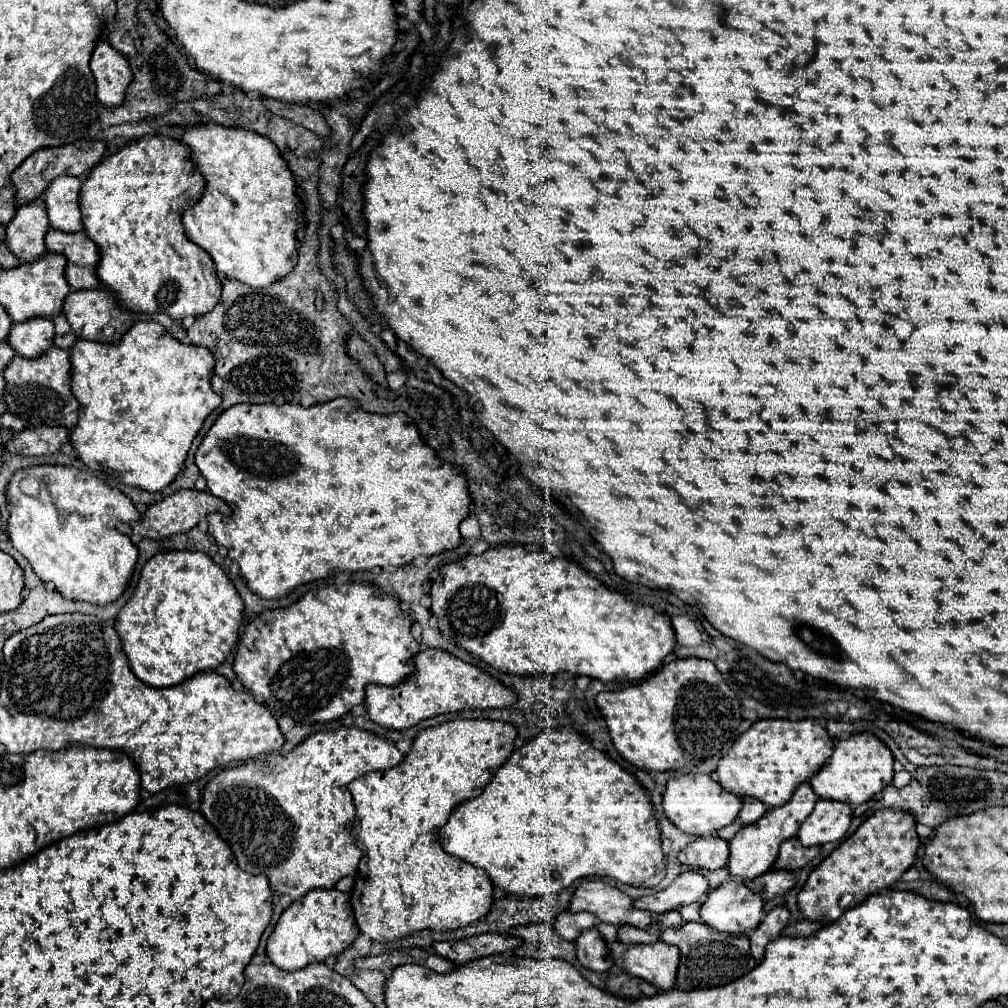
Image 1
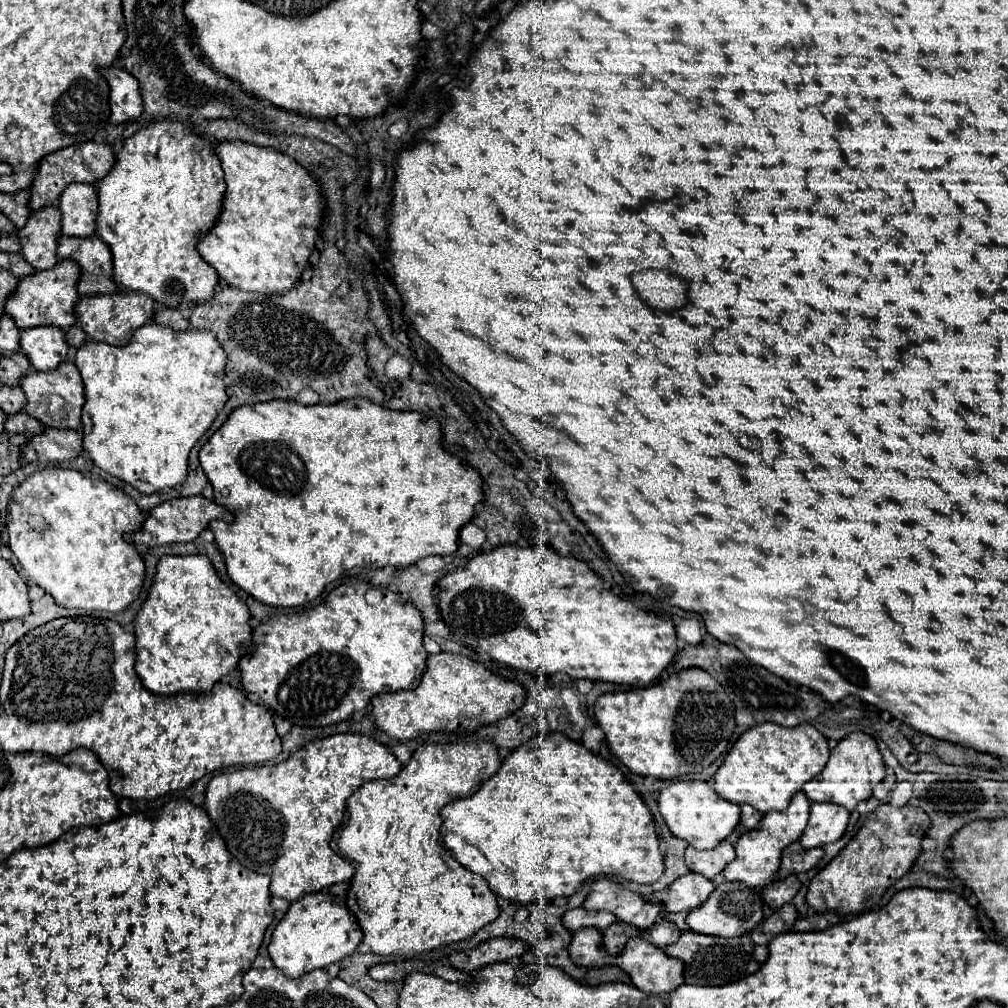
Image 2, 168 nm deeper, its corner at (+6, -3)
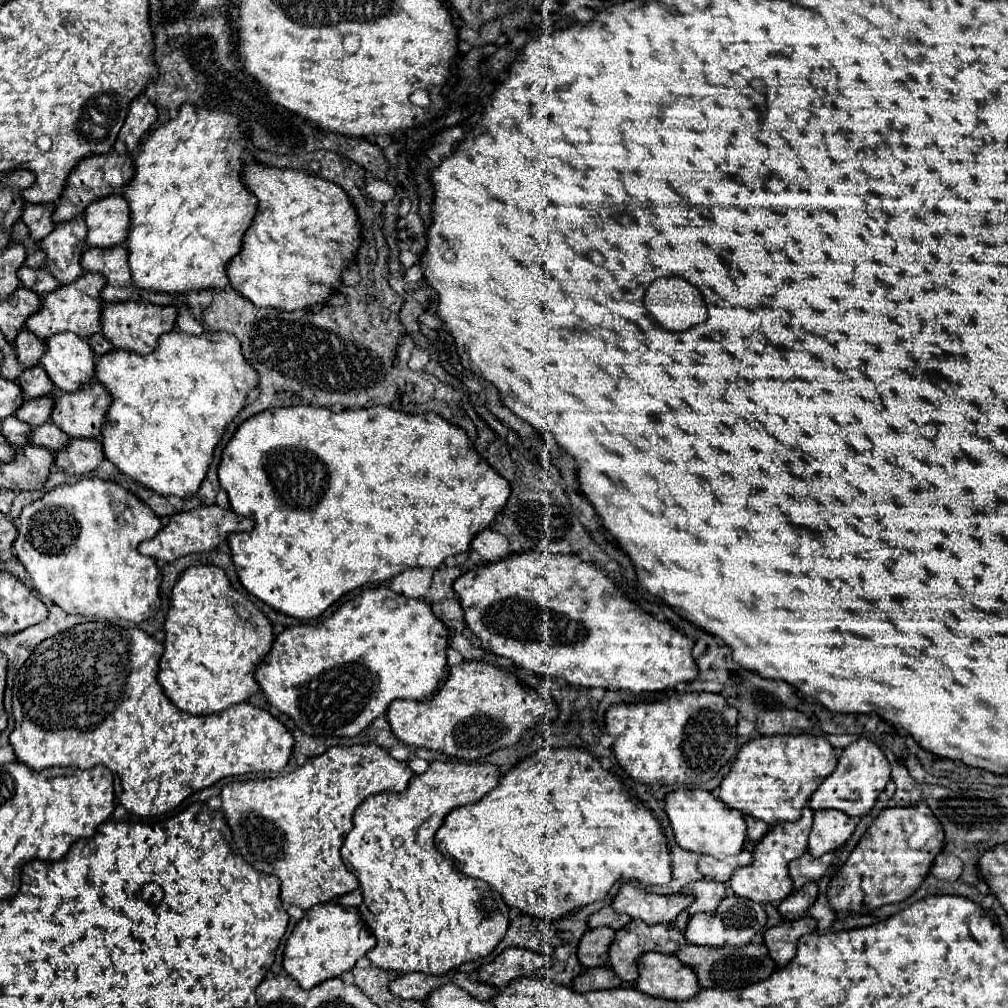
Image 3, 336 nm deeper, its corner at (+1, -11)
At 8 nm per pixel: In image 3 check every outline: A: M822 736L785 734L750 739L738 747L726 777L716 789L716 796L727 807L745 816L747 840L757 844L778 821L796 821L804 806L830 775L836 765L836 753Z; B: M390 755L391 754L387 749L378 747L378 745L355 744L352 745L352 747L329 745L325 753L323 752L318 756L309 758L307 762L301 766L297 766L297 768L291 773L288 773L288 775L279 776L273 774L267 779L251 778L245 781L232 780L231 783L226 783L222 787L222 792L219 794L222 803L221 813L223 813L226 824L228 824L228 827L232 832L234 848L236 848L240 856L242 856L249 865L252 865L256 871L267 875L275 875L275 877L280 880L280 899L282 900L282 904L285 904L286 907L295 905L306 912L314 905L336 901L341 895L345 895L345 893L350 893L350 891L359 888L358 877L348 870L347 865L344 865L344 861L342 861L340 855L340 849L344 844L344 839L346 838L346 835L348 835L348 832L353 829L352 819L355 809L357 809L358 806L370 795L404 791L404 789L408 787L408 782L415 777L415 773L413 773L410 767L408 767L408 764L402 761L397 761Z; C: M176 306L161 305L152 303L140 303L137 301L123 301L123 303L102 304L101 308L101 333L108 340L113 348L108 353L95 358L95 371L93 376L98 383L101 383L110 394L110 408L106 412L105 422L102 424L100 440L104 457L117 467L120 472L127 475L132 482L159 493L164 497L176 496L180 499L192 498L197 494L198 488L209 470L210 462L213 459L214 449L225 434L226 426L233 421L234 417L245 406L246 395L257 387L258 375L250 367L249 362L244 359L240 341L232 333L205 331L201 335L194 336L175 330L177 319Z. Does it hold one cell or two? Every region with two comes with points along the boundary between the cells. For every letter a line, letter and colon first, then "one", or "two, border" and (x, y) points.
A: two, border (745, 816), (750, 815), (760, 818), (768, 826)
B: one
C: two, border (174, 330), (165, 332), (145, 355), (132, 350), (113, 348)

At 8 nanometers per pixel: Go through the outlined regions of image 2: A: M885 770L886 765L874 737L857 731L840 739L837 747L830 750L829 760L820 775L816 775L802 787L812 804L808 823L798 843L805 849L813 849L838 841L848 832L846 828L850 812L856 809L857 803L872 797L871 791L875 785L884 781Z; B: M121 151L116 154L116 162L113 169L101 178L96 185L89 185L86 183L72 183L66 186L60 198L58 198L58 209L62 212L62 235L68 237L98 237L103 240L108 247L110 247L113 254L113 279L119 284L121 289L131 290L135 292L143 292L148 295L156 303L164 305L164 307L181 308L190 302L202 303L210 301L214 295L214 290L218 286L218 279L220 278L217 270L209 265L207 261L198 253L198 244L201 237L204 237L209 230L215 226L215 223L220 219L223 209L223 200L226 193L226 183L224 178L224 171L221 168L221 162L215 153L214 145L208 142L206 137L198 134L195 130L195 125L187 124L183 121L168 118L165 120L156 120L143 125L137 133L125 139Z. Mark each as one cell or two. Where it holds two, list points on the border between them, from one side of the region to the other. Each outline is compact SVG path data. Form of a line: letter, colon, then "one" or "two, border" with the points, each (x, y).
A: two, border (812, 802), (834, 802), (841, 804), (849, 812)
B: two, border (96, 185), (98, 201), (95, 222), (97, 226), (95, 230), (96, 235)

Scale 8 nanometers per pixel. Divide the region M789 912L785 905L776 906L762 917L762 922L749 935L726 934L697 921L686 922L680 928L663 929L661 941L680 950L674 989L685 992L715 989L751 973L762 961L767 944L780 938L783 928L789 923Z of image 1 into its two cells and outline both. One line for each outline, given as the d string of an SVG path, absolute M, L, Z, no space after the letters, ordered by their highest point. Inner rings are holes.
M785 905L776 906L762 917L762 922L748 935L751 955L757 963L762 961L767 944L780 938L783 928L789 923L789 912Z
M686 922L680 928L666 927L660 939L680 950L674 989L681 991L715 989L751 973L758 966L751 955L748 935L726 934L713 930L702 922Z

